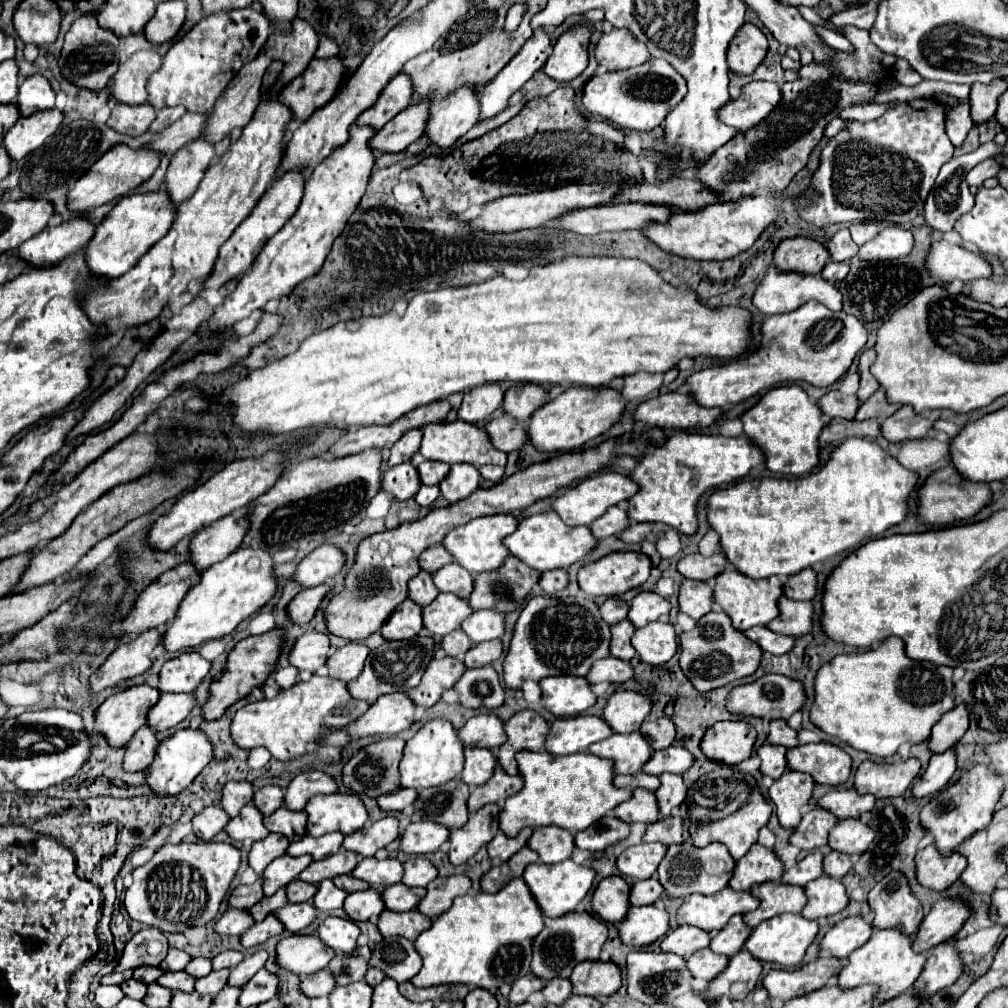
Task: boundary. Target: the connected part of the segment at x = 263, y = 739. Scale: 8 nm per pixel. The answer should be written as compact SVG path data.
M313 675L307 683L299 679L289 689L281 689L273 699L251 701L243 709L239 709L231 723L231 739L241 749L265 747L275 759L297 759L305 755L305 747L317 741L321 735L321 727L345 727L363 715L369 703L357 701L345 691L345 683L337 683L329 677Z

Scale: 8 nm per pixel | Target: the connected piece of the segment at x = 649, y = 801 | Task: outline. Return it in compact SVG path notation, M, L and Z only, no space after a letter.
M635 789L631 799L615 807L615 817L625 823L655 823L657 821L657 801L653 799L651 791Z

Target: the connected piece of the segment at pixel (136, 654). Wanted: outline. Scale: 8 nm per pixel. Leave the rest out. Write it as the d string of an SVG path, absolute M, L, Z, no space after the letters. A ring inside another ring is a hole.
M153 629L137 635L129 643L121 643L109 659L89 677L89 687L99 693L107 687L117 687L123 679L133 679L151 667L151 651L159 645L163 629Z

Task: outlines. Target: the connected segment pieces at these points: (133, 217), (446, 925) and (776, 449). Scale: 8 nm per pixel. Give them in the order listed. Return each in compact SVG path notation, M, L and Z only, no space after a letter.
M165 191L127 195L105 215L85 247L85 263L89 273L93 273L97 279L115 279L125 275L125 271L133 269L137 259L145 255L145 251L149 251L149 247L153 247L157 239L167 235L173 219L175 207L173 203L169 203Z
M523 879L509 881L501 891L497 893L479 893L475 897L465 895L461 899L455 899L451 909L447 909L443 915L439 915L433 925L419 935L415 941L415 951L423 959L423 967L417 977L411 979L415 987L435 987L435 985L469 985L469 987L481 987L495 991L505 983L513 983L515 979L529 973L531 963L531 941L543 927L543 915L537 907L535 899L531 897L527 885Z
M783 385L767 391L749 411L741 417L743 433L765 453L765 467L779 475L801 477L819 463L817 437L825 427L823 413L815 401L797 385Z

